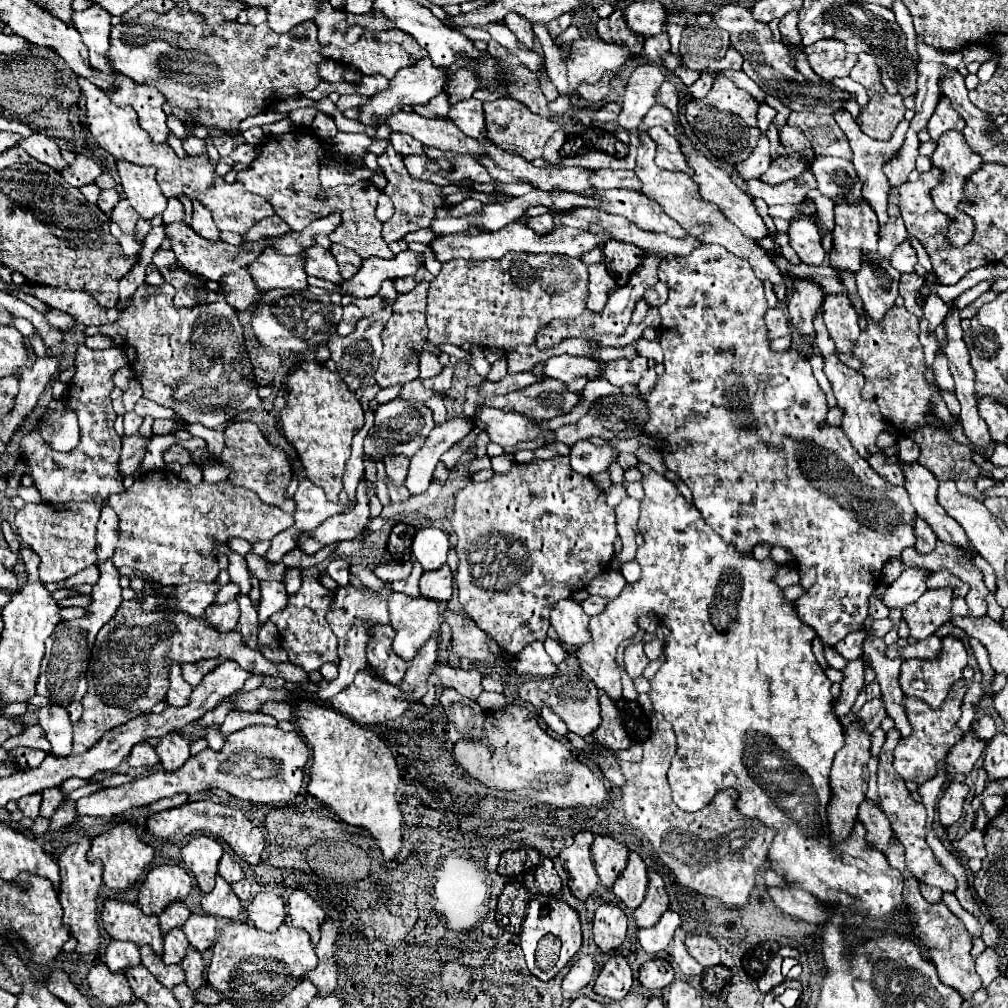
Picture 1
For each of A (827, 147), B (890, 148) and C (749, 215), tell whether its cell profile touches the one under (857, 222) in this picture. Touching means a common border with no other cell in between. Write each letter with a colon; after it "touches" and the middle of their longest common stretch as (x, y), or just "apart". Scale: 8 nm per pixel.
A: apart
B: touches (873, 210)
C: apart

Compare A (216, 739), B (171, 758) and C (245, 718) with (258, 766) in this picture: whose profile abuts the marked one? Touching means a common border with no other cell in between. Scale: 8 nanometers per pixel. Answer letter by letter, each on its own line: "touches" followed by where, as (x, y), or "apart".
A: touches (216, 750)
B: touches (179, 767)
C: touches (251, 725)

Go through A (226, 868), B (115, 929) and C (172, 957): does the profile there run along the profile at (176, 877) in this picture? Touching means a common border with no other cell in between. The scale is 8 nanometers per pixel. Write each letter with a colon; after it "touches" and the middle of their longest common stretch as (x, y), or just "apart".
A: apart
B: touches (144, 912)
C: apart

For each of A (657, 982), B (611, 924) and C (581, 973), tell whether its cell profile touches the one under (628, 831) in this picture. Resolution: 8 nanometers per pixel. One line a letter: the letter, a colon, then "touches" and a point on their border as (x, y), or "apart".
A: apart
B: apart
C: apart

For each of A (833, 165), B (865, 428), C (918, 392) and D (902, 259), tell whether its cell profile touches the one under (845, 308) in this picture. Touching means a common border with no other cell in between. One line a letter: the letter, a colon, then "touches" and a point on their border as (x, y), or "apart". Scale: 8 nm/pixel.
A: apart
B: touches (827, 330)
C: touches (854, 342)
D: apart

